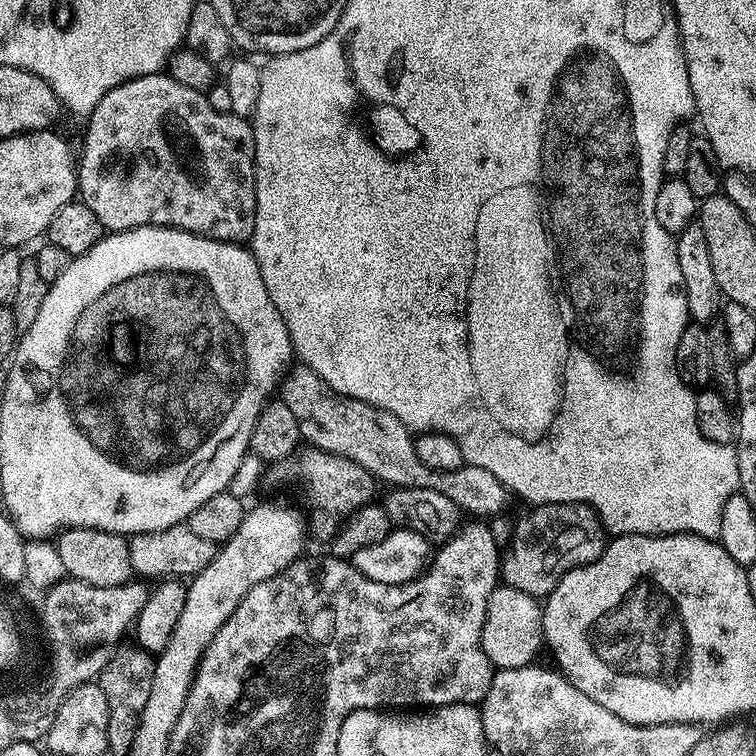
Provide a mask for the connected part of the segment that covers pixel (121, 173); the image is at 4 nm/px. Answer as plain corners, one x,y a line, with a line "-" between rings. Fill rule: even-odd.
157,74
127,80
117,88
111,88
102,98
102,102
94,106
87,120
84,153
81,156
79,153
78,156
78,196
83,204
90,206
90,210
94,210
98,222
102,222
102,226
109,233
158,224
162,228
181,228
187,232
196,232
200,236
209,236
212,240
221,240
227,244
244,244
251,241
256,213
256,155
254,154
256,143
252,125
245,117
236,116
233,112
214,110
205,93
190,90
190,86
182,86
182,82
178,82
173,76

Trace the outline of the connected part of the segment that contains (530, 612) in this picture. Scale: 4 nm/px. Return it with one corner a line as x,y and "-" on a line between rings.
501,583
494,594
490,594
486,622
482,626
482,650
486,650
486,658
493,669
529,667
540,648
542,652
544,647
544,610
541,601

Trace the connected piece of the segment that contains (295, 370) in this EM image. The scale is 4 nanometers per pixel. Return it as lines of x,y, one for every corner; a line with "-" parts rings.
303,366
289,367
279,381
278,396
279,399
286,402
286,407
294,413
294,418
298,418
298,430
301,437
311,447
321,448
324,452
336,453
358,462
372,476
383,483
385,480
392,488
438,490
438,494
446,494
446,498
450,498
450,502
454,502
454,506
458,506
461,513
468,515
469,512
472,515
469,517
472,518
491,518
499,516
505,511
504,507
508,504
510,493
506,486
502,486
502,482
498,482
498,478
494,478
494,474
490,474
490,470
482,470
482,466
473,464
464,464
454,470
437,470
426,466
418,458
413,433
402,422
398,422
398,418
394,418
394,414
370,406
358,398
338,394
329,384
322,382
322,378
318,378
318,374
314,374
314,370

